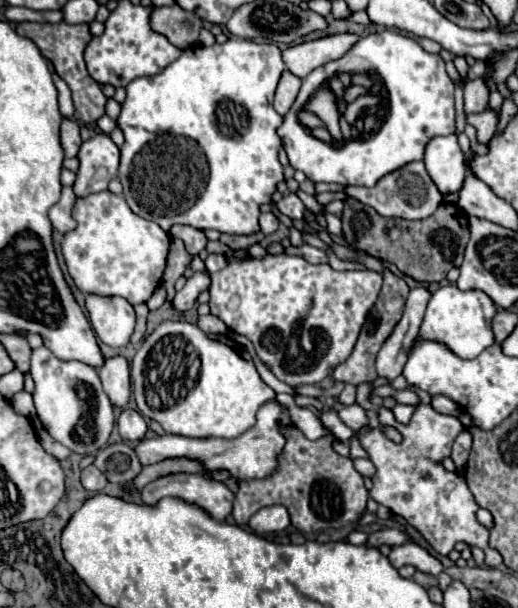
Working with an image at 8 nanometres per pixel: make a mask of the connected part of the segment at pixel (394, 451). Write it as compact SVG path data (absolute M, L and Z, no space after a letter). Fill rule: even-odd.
M424 403L416 407L408 425L397 422L392 411L384 406L380 407L377 415L380 421L378 429L368 431L364 427L358 431L362 447L368 451L370 461L376 465L370 497L376 499L380 505L390 507L392 513L406 519L406 523L412 525L440 555L448 555L458 541L464 541L484 551L484 563L488 567L500 567L502 557L488 545L490 531L476 519L478 503L474 501L465 478L456 473L448 473L442 467L442 459L450 457L454 439L464 431L458 417L436 413L432 405ZM386 427L400 431L402 441L390 441L382 432Z

